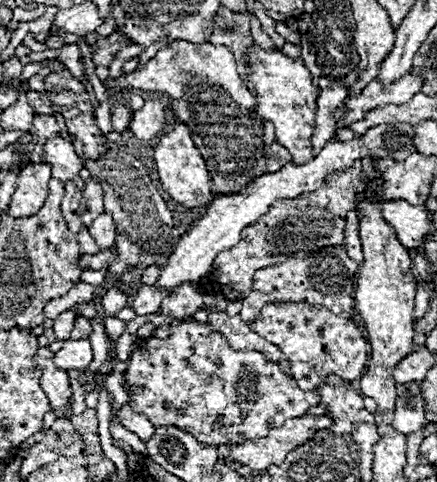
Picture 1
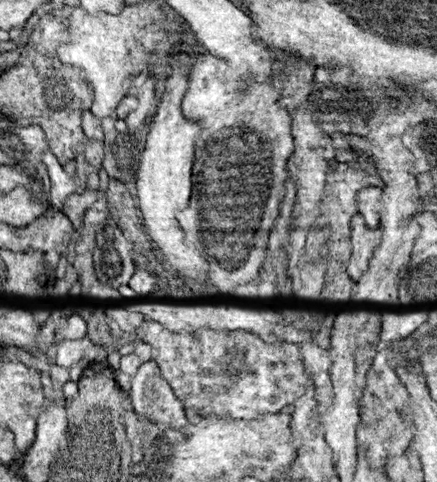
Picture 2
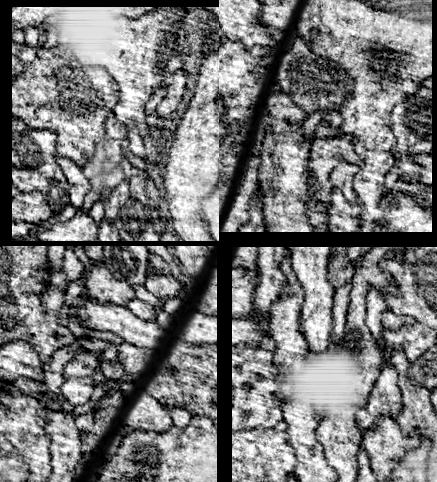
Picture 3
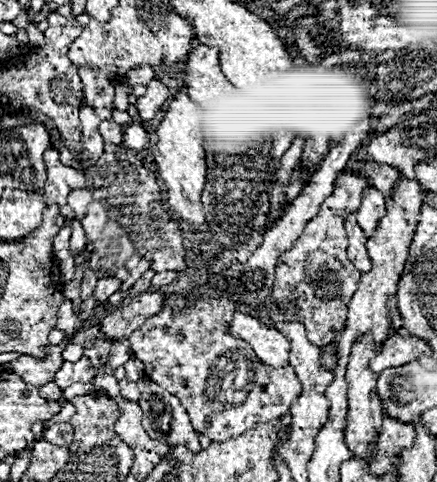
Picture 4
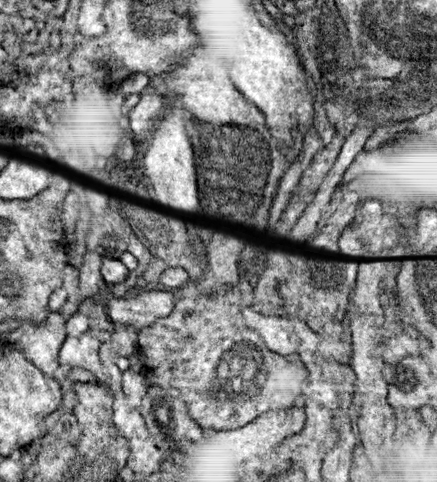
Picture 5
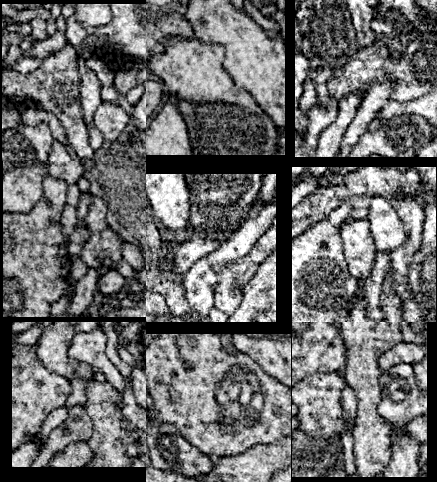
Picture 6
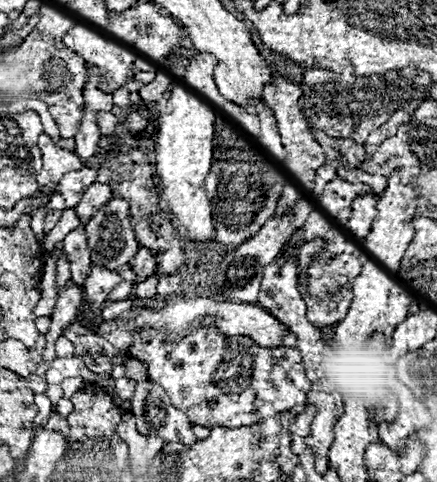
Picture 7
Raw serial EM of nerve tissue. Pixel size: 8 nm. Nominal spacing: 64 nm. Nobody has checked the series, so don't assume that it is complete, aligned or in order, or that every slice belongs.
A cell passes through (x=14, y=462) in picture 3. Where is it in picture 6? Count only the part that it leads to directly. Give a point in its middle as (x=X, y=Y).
(x=20, y=460)

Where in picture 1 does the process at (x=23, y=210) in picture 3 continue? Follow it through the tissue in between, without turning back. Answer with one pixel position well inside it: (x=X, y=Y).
(x=34, y=184)

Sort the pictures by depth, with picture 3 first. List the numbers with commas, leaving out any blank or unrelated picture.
3, 2, 7, 4, 5, 6, 1

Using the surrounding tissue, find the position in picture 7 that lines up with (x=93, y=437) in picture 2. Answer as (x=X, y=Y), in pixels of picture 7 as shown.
(x=91, y=450)

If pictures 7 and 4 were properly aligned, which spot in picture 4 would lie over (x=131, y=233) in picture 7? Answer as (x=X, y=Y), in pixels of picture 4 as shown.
(x=128, y=239)

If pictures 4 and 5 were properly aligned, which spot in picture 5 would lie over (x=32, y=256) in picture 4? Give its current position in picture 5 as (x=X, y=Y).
(x=34, y=215)

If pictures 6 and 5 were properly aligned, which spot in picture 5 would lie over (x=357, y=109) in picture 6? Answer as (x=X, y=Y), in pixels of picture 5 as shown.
(x=353, y=128)

